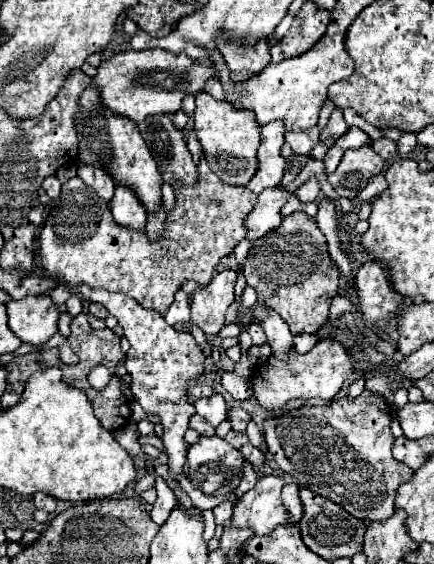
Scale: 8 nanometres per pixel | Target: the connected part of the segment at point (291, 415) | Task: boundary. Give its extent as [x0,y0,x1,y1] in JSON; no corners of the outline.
[264,392,414,522]

